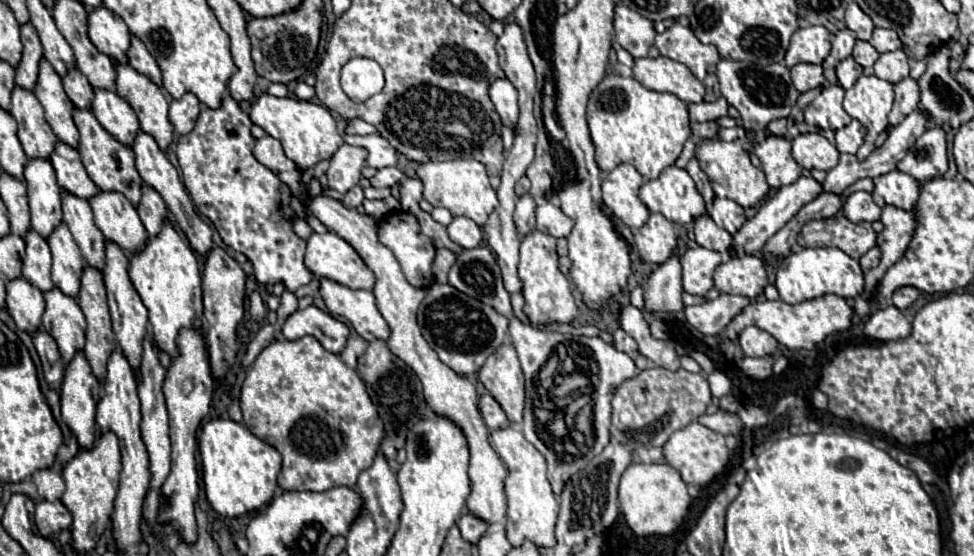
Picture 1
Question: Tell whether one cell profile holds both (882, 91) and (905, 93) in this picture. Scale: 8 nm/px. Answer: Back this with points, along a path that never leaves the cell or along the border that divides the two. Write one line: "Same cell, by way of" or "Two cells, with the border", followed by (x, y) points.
Two cells, with the border (887, 130), (888, 115), (892, 110), (895, 99), (893, 84)

